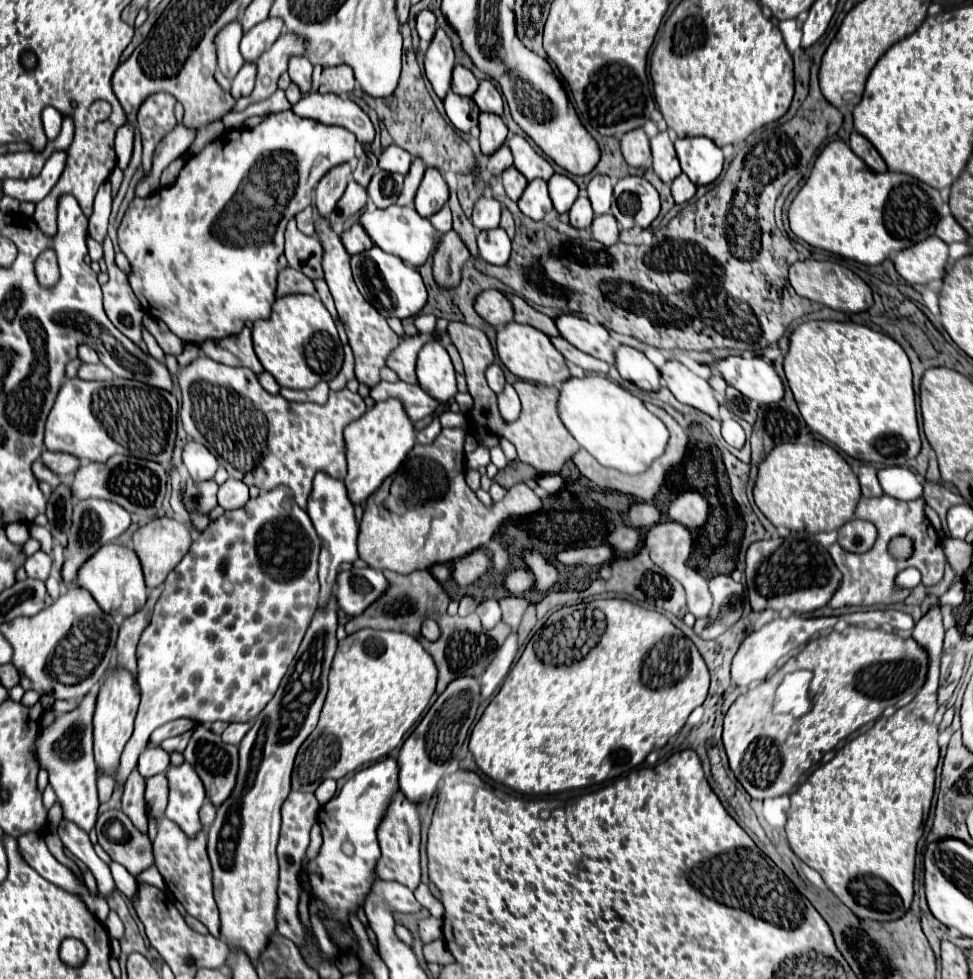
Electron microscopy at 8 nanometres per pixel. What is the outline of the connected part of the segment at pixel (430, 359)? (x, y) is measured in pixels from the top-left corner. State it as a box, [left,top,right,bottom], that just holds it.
[417,342,457,402]

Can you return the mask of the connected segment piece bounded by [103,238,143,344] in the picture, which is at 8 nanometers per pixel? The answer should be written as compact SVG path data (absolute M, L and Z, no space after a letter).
M105 238L103 248L105 248L105 262L109 272L109 282L103 286L105 312L119 332L123 332L131 342L141 344L143 308L127 282L127 274L123 274L115 264L113 244L109 238Z

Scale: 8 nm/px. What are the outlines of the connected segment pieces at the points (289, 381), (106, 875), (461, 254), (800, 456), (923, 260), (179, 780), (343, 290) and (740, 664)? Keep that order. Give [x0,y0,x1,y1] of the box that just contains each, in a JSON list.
[[253,294,343,388],[59,818,115,896],[433,230,469,288],[753,440,859,534],[893,236,947,284],[165,762,207,838],[315,214,399,388],[731,616,839,688]]

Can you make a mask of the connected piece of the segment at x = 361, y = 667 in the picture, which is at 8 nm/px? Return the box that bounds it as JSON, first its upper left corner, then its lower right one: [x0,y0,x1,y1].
[293,630,437,792]

